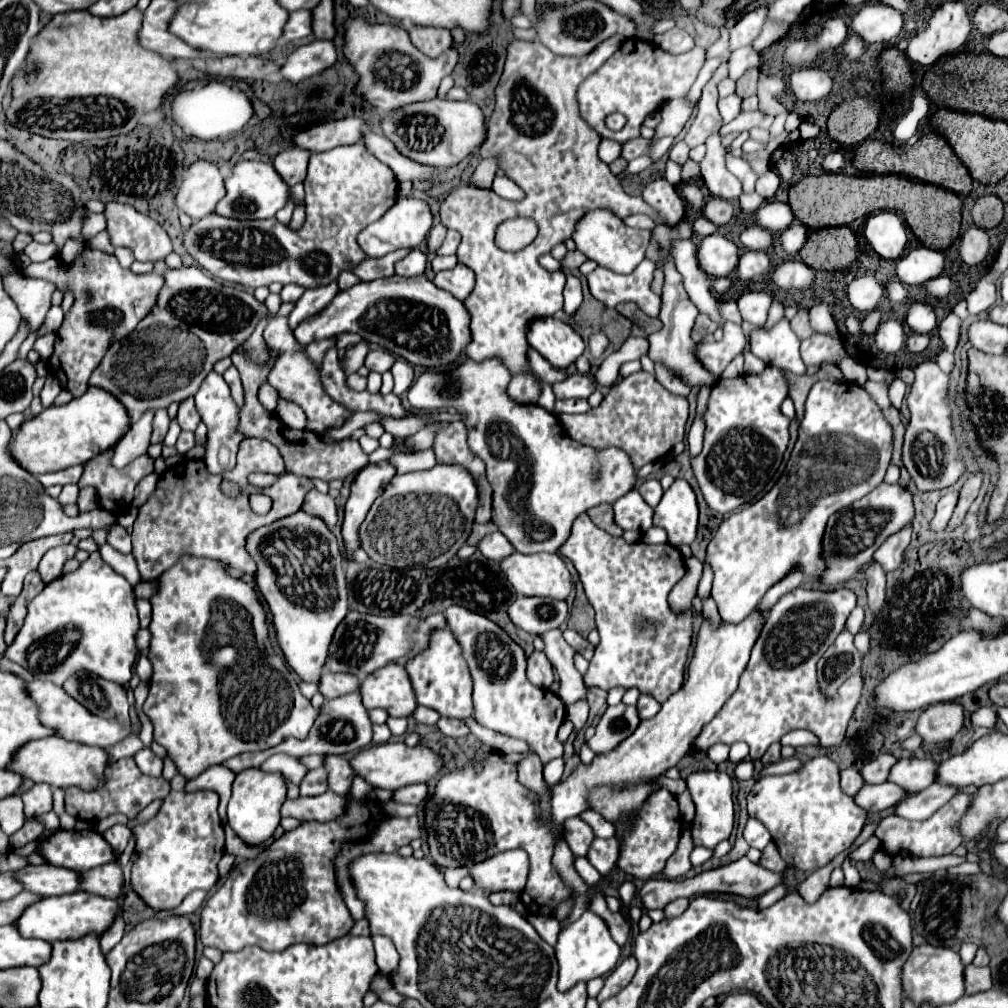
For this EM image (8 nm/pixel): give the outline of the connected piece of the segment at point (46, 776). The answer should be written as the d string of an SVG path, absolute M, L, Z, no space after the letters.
M59 736L39 738L23 744L7 764L7 770L29 778L33 782L45 782L53 788L67 788L67 786L81 786L83 790L93 790L95 786L103 784L103 770L107 768L107 754L103 748L85 746L79 742L67 742Z

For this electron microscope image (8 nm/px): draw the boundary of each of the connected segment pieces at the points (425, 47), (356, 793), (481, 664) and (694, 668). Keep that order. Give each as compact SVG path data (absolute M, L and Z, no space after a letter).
M409 26L411 42L423 50L423 54L435 58L443 50L451 48L453 38L447 28L431 28L431 26Z
M355 778L347 796L351 796L351 800L353 800L353 798L361 800L361 798L365 798L365 796L367 796L367 792L369 792L369 790L373 790L373 788L371 788L371 786L367 786L367 782L363 782L363 778Z
M451 606L445 610L445 618L451 634L461 646L463 658L467 660L473 678L473 718L499 734L525 740L541 758L549 762L563 756L563 744L557 740L557 730L565 720L563 702L527 680L527 656L523 648L509 638L495 622L489 622L481 614Z
M759 610L747 616L743 624L723 622L717 630L713 630L705 622L697 634L695 652L687 670L687 682L681 686L681 690L677 690L667 702L663 702L661 710L653 718L641 720L639 728L623 744L619 744L615 750L607 754L595 754L591 764L581 762L571 772L569 778L551 788L553 822L563 828L563 822L567 818L579 816L579 812L589 810L587 792L593 786L603 786L603 784L615 786L615 784L623 784L625 780L645 782L645 778L661 776L667 768L675 766L691 748L691 740L703 730L707 722L713 720L713 716L721 710L727 698L735 692L737 680L749 662L751 648L755 644L755 638L759 636L763 622L765 616Z

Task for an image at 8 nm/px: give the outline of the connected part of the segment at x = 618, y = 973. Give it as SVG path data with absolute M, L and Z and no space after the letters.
M633 956L625 958L625 960L605 978L605 986L603 986L603 990L597 994L597 1000L603 1002L603 1000L615 996L619 990L623 990L623 988L631 982L631 978L635 976L635 970L637 970L637 960L635 960Z

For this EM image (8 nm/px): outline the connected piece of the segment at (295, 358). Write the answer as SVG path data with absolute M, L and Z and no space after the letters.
M275 316L273 320L269 320L269 324L263 332L263 338L269 346L275 346L275 350L283 352L279 356L275 368L269 374L269 384L275 386L283 394L283 398L297 402L305 410L305 414L309 418L307 430L311 430L315 434L325 434L325 430L329 430L329 428L343 426L343 422L351 416L351 412L327 396L327 392L323 390L323 386L319 382L319 372L315 370L313 362L301 352L303 346L299 346L299 342L295 342L295 338L287 326L287 316Z

